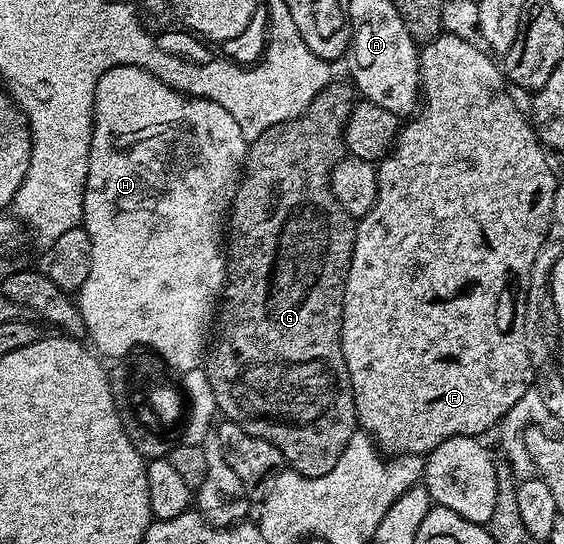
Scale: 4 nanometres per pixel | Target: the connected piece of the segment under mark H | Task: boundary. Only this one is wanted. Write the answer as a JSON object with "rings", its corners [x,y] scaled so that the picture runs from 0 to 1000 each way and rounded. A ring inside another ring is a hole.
{"rings":[[[239,118],[206,121],[174,145],[167,175],[167,237],[160,263],[160,303],[145,373],[145,412],[163,445],[163,496],[156,496],[156,518],[149,518],[145,531],[135,539],[135,557],[149,585],[158,631],[183,656],[216,658],[245,642],[264,643],[293,662],[296,671],[316,688],[349,676],[360,667],[369,612],[388,572],[390,546],[401,528],[402,465],[397,461],[397,406],[410,388],[422,338],[429,333],[438,278],[440,261],[418,217],[411,217],[411,210],[404,210],[404,202],[397,202],[397,195],[383,188],[353,184],[349,176],[332,176],[326,169],[312,169],[291,151],[284,151],[284,143],[277,143],[262,129]]]}

